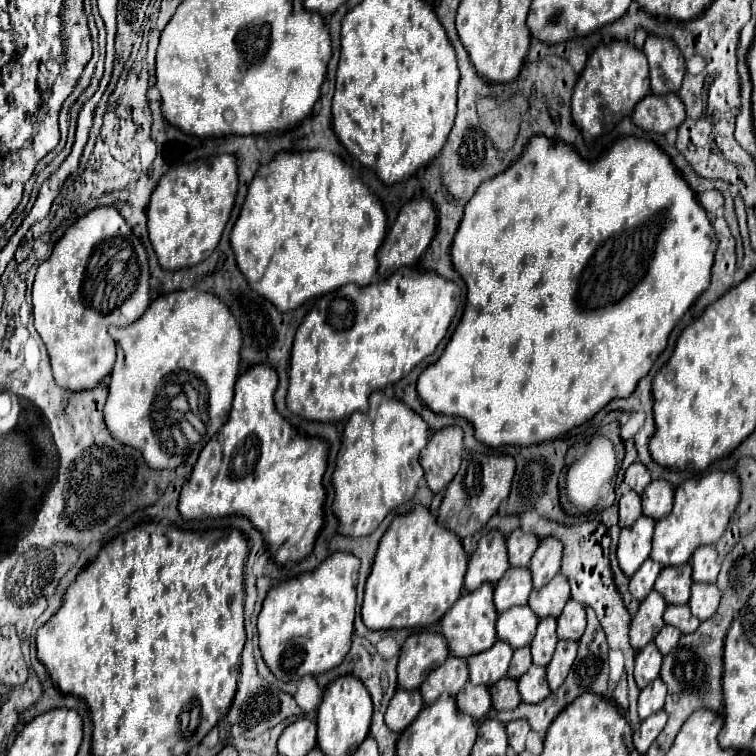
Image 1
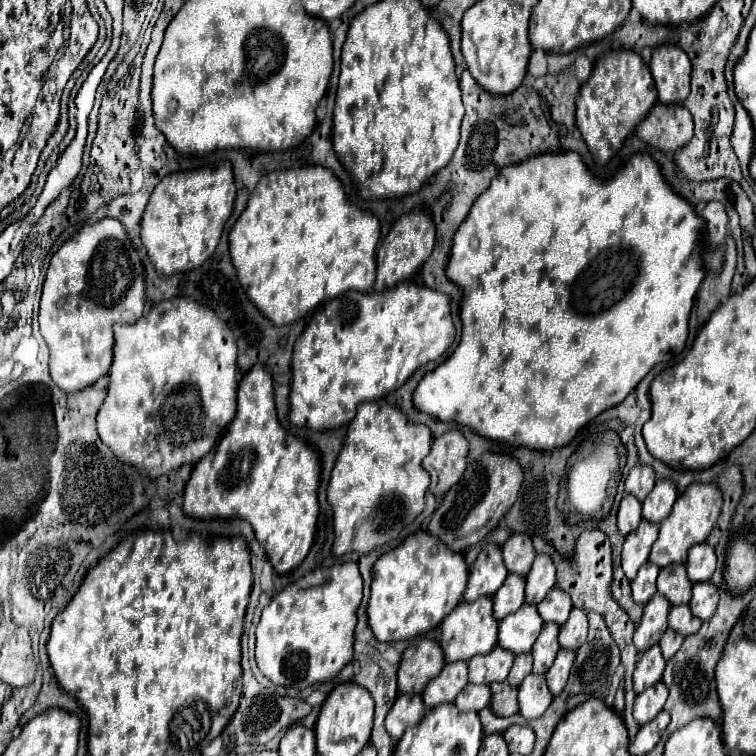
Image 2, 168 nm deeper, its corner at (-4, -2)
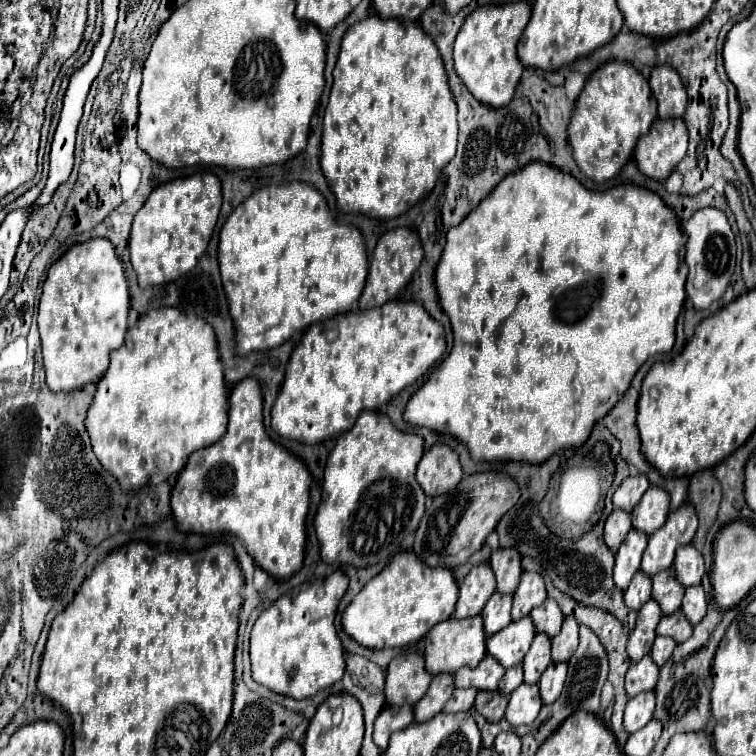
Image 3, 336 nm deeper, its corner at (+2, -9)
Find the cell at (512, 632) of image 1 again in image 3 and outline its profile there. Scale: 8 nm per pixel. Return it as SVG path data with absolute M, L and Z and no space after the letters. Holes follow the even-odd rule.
M521 617L521 621L509 623L505 629L487 639L487 653L493 655L501 665L513 667L523 661L535 637L535 625L531 617Z

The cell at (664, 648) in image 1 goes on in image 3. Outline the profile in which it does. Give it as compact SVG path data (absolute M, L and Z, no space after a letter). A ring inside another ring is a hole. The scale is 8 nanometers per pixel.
M657 637L655 643L653 643L653 649L651 649L653 661L655 661L659 667L663 667L665 661L671 657L675 645L677 645L677 643L675 643L673 639L669 639L669 637Z

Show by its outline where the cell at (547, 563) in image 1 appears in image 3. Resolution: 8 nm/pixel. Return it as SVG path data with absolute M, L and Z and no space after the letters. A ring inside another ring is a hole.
M525 571L521 575L521 583L513 595L513 609L511 609L513 621L529 615L529 611L533 607L539 607L545 599L547 599L547 591L545 591L543 577L539 573Z

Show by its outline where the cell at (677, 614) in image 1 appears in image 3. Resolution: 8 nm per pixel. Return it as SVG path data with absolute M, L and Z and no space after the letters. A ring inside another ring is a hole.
M675 611L671 615L661 617L661 621L657 625L657 635L671 637L677 643L687 641L691 637L691 633L693 633L693 625L685 619L685 615L681 611Z

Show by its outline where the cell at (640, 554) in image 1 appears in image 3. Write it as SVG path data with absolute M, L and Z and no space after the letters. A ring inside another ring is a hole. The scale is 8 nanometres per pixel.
M631 529L621 547L615 553L615 569L613 569L613 581L619 589L627 589L631 577L639 571L643 551L647 547L647 535Z

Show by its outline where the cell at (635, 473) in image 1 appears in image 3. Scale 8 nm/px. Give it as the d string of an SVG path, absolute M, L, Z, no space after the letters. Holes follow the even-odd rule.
M643 473L631 475L627 477L617 491L613 493L613 507L615 509L623 509L623 511L631 511L643 497L643 493L649 489L649 481Z

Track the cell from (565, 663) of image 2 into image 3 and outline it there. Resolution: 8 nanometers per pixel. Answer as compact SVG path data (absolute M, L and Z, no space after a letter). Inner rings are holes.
M551 663L543 671L541 681L539 681L543 703L553 703L559 697L565 685L565 675L567 675L567 663Z

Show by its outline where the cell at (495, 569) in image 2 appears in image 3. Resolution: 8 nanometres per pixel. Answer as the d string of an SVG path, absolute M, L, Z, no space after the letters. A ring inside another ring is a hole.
M481 563L473 567L471 573L459 585L459 601L453 617L467 619L479 615L493 593L495 593L495 581L489 563Z

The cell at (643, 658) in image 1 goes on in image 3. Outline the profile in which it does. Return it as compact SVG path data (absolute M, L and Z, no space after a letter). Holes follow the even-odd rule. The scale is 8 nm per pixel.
M645 655L641 661L631 663L629 673L625 675L625 691L629 697L635 697L643 691L653 691L659 679L659 667L653 663L649 655Z

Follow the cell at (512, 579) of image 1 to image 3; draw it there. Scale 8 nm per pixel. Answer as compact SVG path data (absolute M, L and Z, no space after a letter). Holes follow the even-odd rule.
M493 593L491 599L487 601L487 605L481 611L483 617L483 627L485 627L485 635L491 637L493 633L501 631L503 627L507 627L511 623L511 595L501 595L501 593Z

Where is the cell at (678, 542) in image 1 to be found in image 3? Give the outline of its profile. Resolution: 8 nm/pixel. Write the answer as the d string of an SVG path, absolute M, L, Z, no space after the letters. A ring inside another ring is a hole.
M681 505L677 511L669 513L665 525L649 537L649 545L643 553L641 569L647 575L655 575L673 565L675 551L681 545L691 543L697 531L697 515L689 505Z

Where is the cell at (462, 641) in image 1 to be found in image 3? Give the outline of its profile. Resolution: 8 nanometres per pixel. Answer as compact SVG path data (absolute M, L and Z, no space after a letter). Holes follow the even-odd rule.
M481 615L469 619L447 619L437 623L425 637L425 669L431 675L439 673L455 673L459 667L477 667L477 663L485 657L485 633Z

